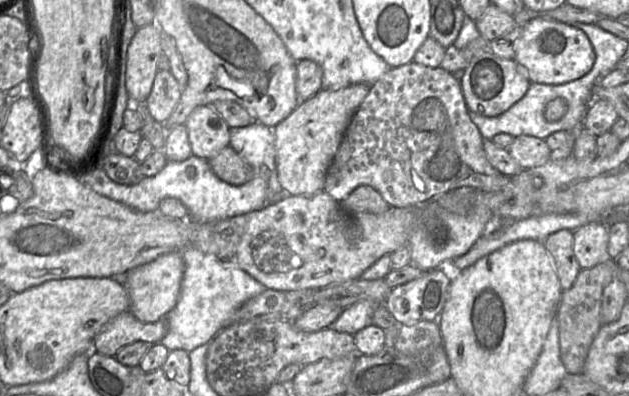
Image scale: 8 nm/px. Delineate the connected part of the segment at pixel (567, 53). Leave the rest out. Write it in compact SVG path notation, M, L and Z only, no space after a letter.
M534 18L522 28L522 35L516 41L515 61L527 69L527 78L531 83L565 84L588 74L595 62L595 51L587 35L569 23L547 18Z

